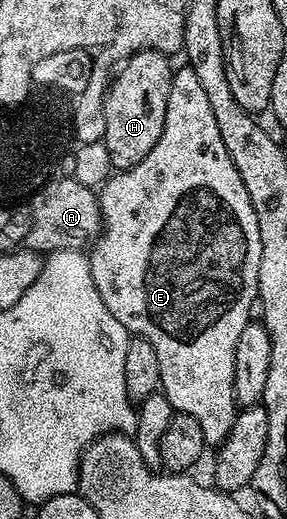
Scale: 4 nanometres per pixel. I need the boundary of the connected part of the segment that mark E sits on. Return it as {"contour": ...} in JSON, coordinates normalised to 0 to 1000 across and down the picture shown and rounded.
{"contour":[[[659,129],[613,131],[596,143],[589,191],[575,245],[561,252],[561,268],[547,268],[547,283],[491,306],[456,326],[390,331],[341,366],[345,416],[352,447],[310,480],[310,501],[324,522],[324,545],[338,545],[338,568],[352,568],[352,584],[380,592],[380,607],[443,634],[446,644],[519,653],[533,676],[547,676],[547,694],[561,697],[561,755],[582,765],[606,794],[652,796],[693,811],[711,848],[735,861],[760,861],[798,838],[819,813],[826,782],[812,761],[812,684],[826,684],[826,651],[854,638],[861,620],[878,617],[875,590],[892,586],[902,570],[902,524],[909,522],[909,437],[895,437],[895,407],[868,383],[868,368],[798,299],[784,291],[784,268],[770,268],[770,250],[756,245],[756,227],[742,224],[742,206],[714,183],[686,143]]]}

